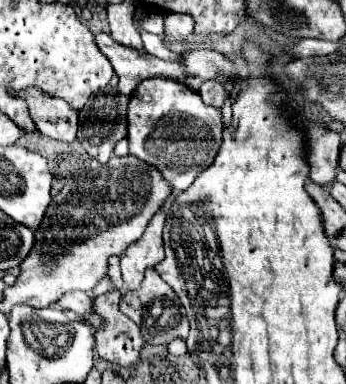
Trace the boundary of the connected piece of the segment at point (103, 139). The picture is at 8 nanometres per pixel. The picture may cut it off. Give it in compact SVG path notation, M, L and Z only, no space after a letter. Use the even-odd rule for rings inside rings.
M103 94L91 98L79 114L77 140L101 164L109 162L115 144L127 136L127 104L129 98L123 94Z

